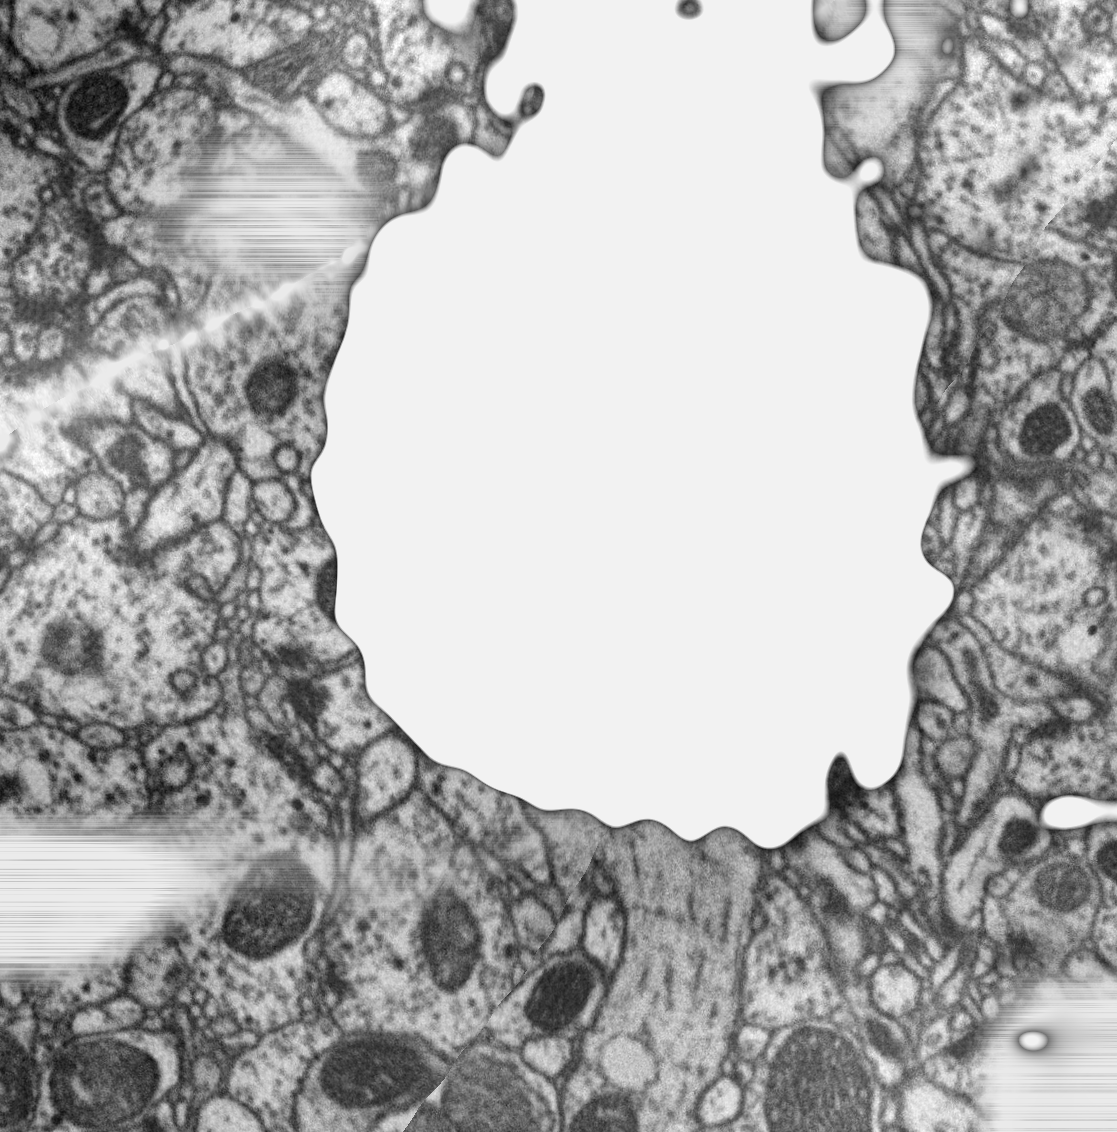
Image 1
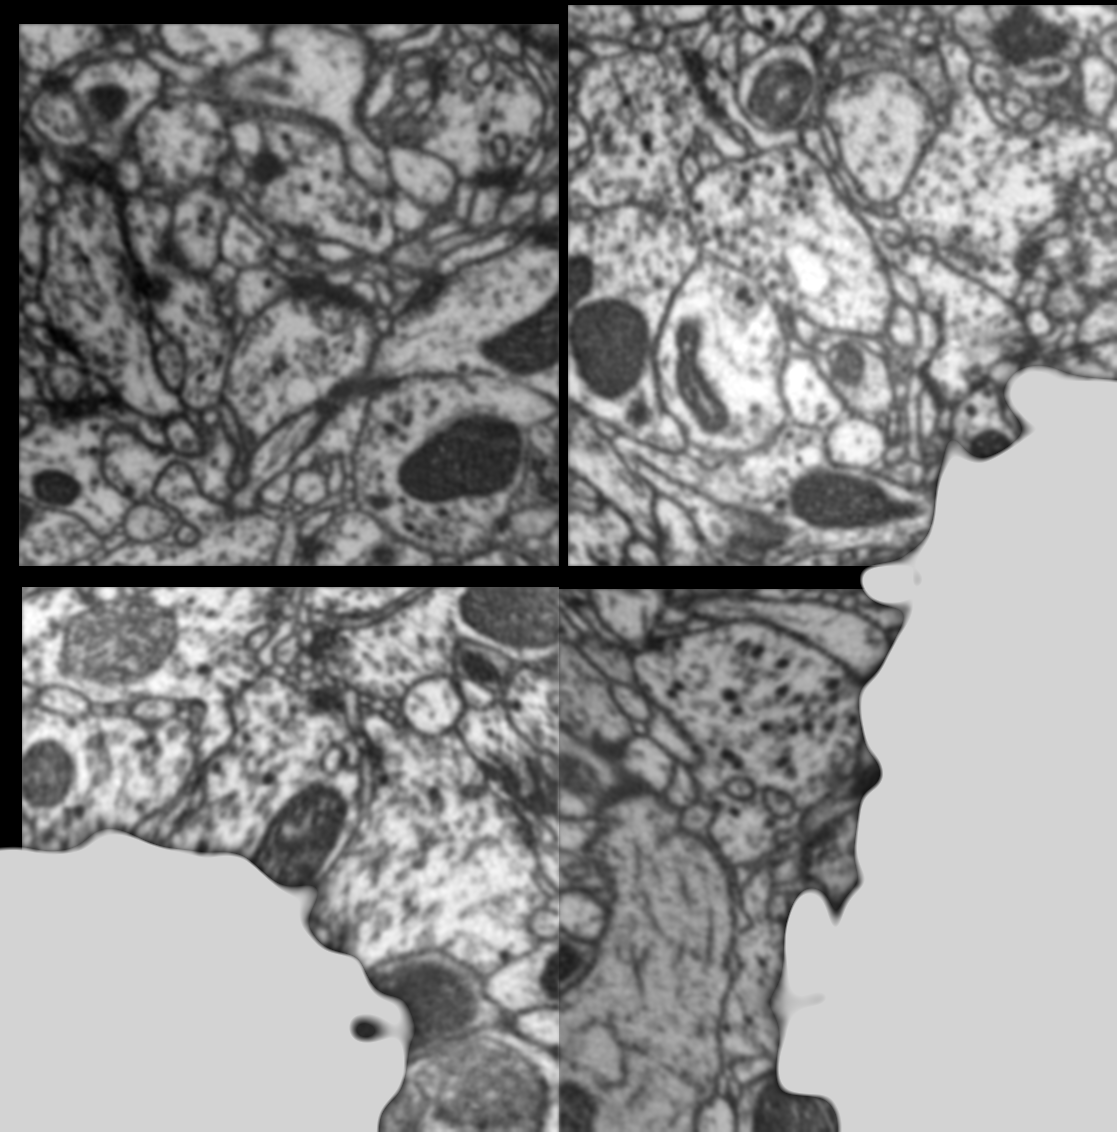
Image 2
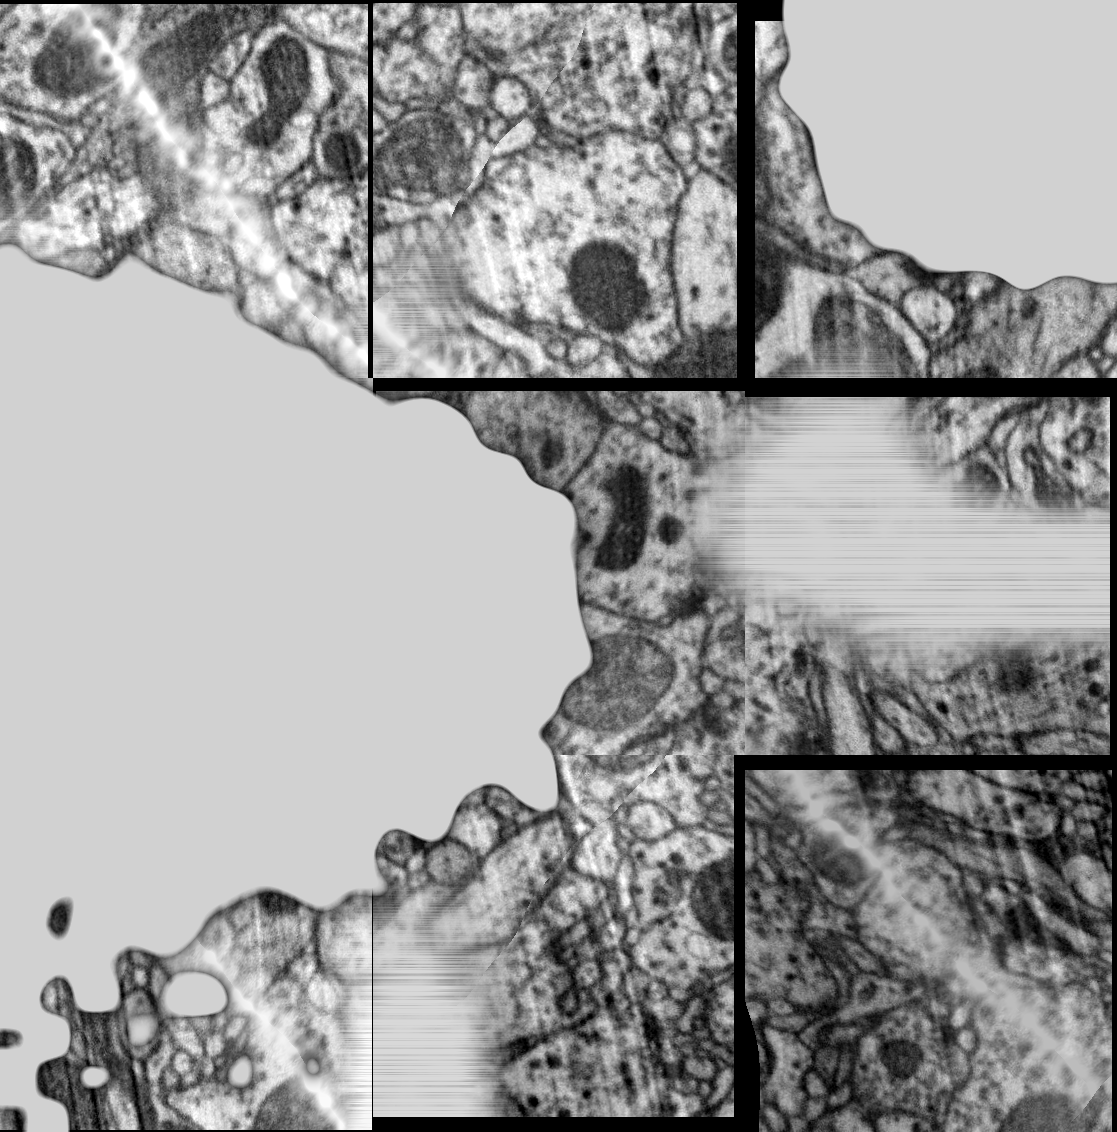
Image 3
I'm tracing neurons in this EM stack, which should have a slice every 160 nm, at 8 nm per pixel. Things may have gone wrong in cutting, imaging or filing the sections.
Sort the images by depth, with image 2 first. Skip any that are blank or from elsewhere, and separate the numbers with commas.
2, 1, 3

